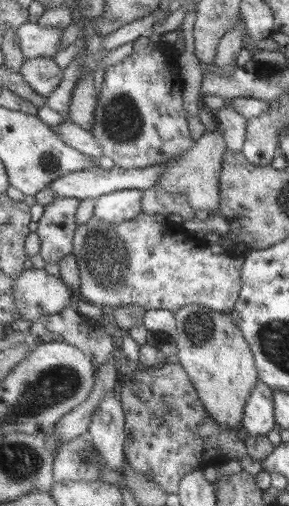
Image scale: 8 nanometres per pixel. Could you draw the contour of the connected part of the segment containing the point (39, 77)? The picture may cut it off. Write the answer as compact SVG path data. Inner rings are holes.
M34 57L25 59L19 67L23 81L40 96L46 98L53 88L60 83L62 71L47 58Z

